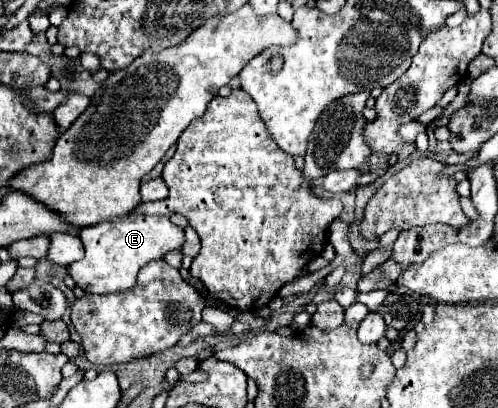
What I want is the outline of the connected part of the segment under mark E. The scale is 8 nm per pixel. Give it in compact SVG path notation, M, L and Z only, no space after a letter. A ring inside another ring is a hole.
M138 215L136 219L118 217L84 227L80 239L86 247L86 255L68 267L70 277L88 293L120 293L136 283L140 267L162 259L172 249L180 249L184 243L184 229L174 225L166 215Z

